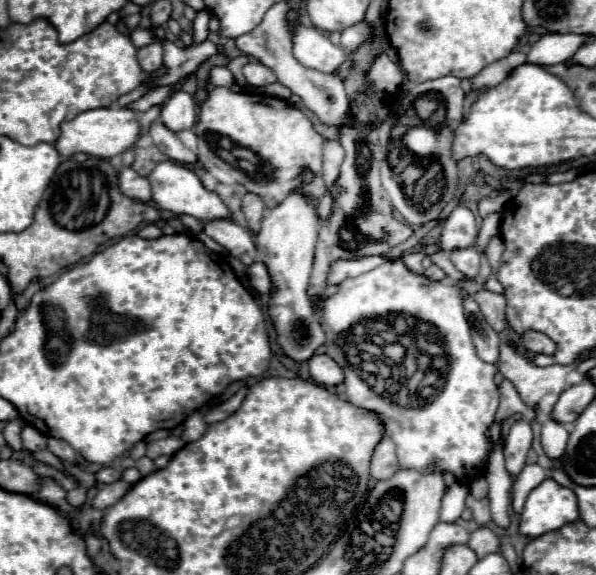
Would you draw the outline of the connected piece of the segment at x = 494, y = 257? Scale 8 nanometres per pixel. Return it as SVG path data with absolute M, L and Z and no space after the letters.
M493 237L487 247L487 257L493 267L493 273L497 273L497 269L501 267L501 255L503 255L503 241L501 241L501 237Z

